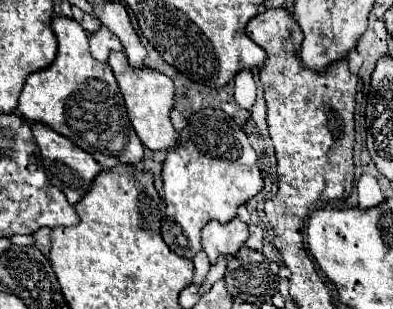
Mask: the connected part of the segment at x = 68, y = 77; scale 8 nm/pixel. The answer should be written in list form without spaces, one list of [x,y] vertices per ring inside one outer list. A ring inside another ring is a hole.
[[[66,16],[52,18],[52,30],[58,38],[58,54],[54,62],[38,72],[32,72],[20,94],[18,110],[28,122],[42,122],[70,138],[82,150],[94,156],[104,168],[118,164],[138,164],[144,156],[144,146],[134,132],[120,88],[106,62],[92,58],[88,50],[88,32],[78,20]]]

